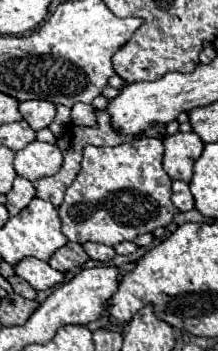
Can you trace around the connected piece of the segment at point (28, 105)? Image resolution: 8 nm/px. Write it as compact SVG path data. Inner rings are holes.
M27 100L19 104L19 112L23 114L23 120L37 132L41 128L47 128L55 118L55 104L45 100Z

